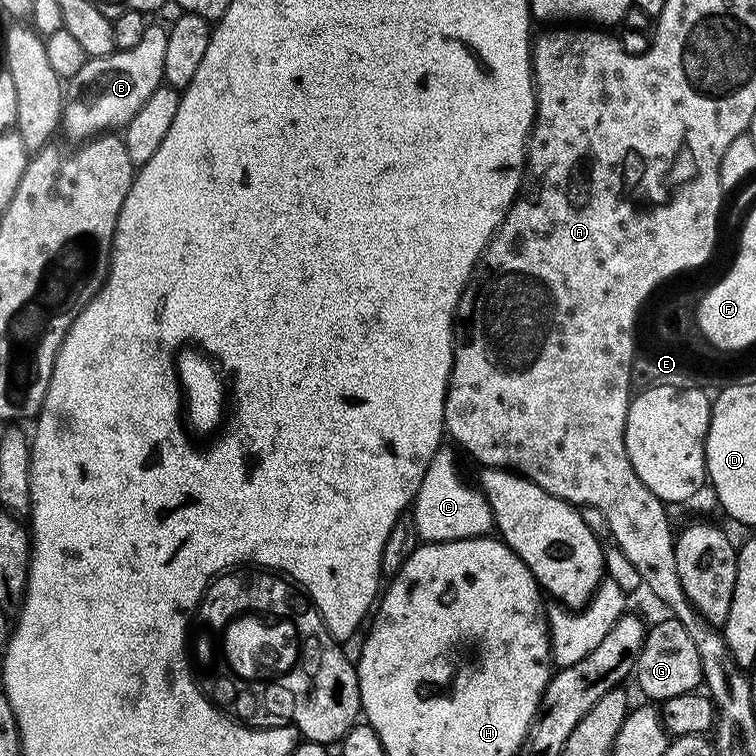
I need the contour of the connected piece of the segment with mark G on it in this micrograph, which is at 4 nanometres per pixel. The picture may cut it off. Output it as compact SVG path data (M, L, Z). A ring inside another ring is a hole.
M671 618L671 620L656 620L650 624L644 633L640 653L636 655L634 680L635 676L641 694L652 702L678 698L678 694L687 692L695 693L701 687L703 670L702 661L698 656L698 646L694 646L694 641L687 633L683 622Z

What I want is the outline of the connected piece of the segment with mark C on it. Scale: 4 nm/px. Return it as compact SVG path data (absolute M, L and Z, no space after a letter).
M441 446L428 463L420 489L414 497L410 515L416 520L416 529L421 541L469 540L475 536L486 536L493 531L492 511L483 492L475 487L467 488L456 473L455 447Z

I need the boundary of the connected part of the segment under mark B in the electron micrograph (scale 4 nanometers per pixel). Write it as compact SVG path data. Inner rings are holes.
M149 23L142 42L130 50L117 50L108 56L85 59L79 79L86 83L96 83L96 89L88 96L84 108L76 104L67 109L66 124L72 127L76 136L92 138L105 130L116 130L127 124L131 116L150 98L155 88L161 87L164 80L164 63L166 62L166 42L168 28L165 25ZM117 127L117 128L116 128Z

